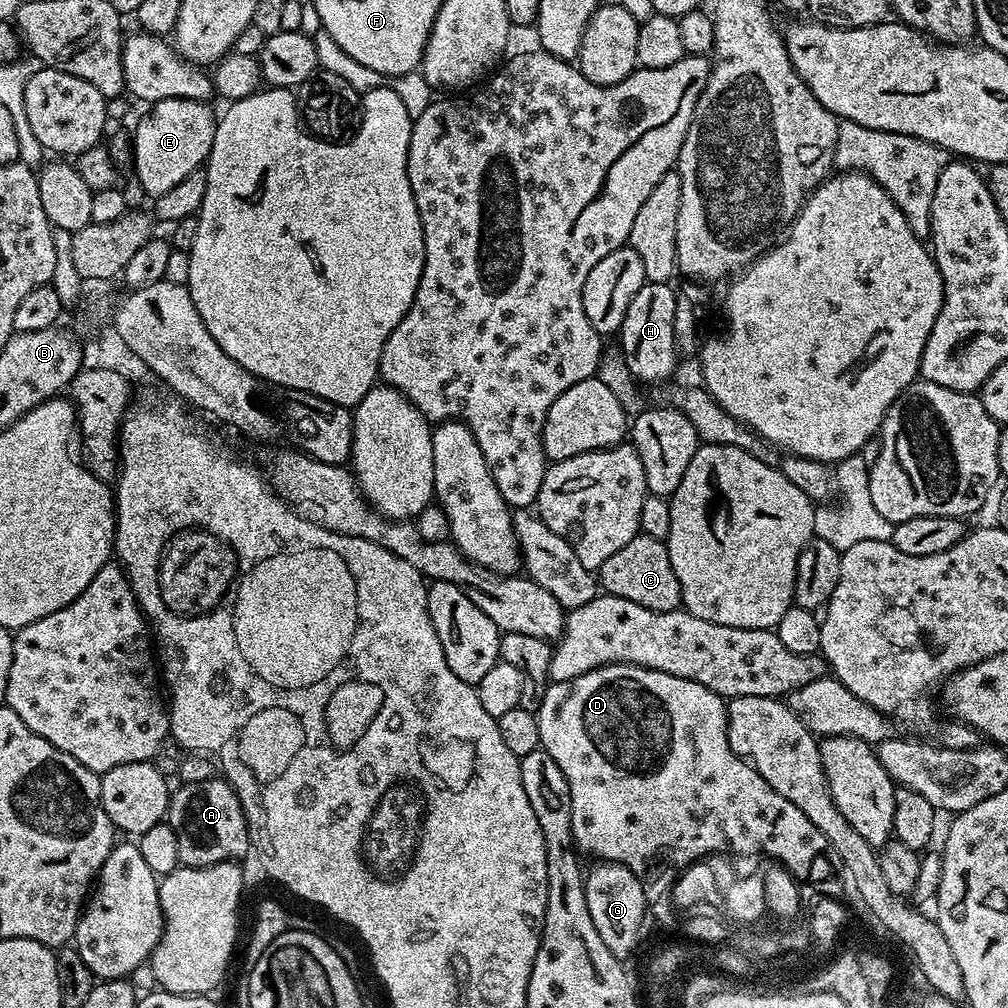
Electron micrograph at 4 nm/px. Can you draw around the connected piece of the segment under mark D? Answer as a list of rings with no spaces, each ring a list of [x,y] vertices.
[[[603,664],[603,666],[602,666],[602,667],[600,667],[600,668],[595,668],[595,669],[594,669],[594,670],[590,670],[590,671],[589,671],[589,672],[587,672],[587,673],[586,673],[586,674],[582,674],[582,675],[581,675],[581,676],[579,676],[579,677],[578,677],[578,678],[570,678],[570,679],[569,679],[569,680],[558,680],[558,681],[555,681],[555,682],[552,682],[552,683],[549,683],[549,684],[548,684],[548,685],[547,685],[547,687],[545,687],[545,688],[544,688],[544,689],[543,689],[543,692],[542,692],[542,695],[544,695],[544,697],[542,697],[542,698],[541,698],[541,700],[540,700],[540,708],[539,708],[539,707],[538,707],[538,711],[537,711],[537,712],[536,712],[536,721],[537,721],[537,722],[538,722],[538,730],[539,730],[539,731],[540,731],[540,748],[541,748],[541,749],[542,749],[542,751],[544,751],[544,752],[545,752],[545,753],[546,753],[546,754],[550,754],[550,758],[554,758],[554,762],[558,762],[558,770],[562,770],[562,774],[566,774],[566,782],[567,782],[567,783],[568,783],[568,785],[569,785],[569,786],[570,786],[570,822],[571,822],[571,823],[572,823],[572,842],[573,842],[573,845],[575,845],[575,847],[576,847],[576,848],[577,848],[577,849],[579,849],[579,851],[580,851],[580,852],[581,852],[581,853],[584,853],[584,852],[589,852],[589,854],[590,854],[590,855],[592,855],[592,856],[596,856],[596,857],[592,857],[592,858],[595,858],[595,859],[596,859],[596,860],[597,860],[597,861],[600,861],[600,862],[611,862],[611,863],[614,863],[614,864],[621,864],[621,865],[622,865],[622,866],[626,866],[626,867],[627,867],[627,868],[628,868],[628,869],[629,869],[629,870],[631,870],[631,871],[632,871],[632,872],[633,872],[633,873],[634,873],[634,875],[635,875],[635,876],[638,876],[638,877],[641,877],[641,878],[644,878],[644,877],[647,877],[647,876],[648,876],[648,875],[649,875],[649,874],[652,874],[652,875],[653,875],[653,876],[655,876],[655,877],[659,877],[659,876],[660,876],[660,875],[662,875],[662,874],[663,874],[663,872],[665,872],[665,873],[666,873],[666,874],[672,874],[672,875],[674,875],[674,876],[676,876],[676,875],[677,875],[677,872],[678,872],[678,870],[679,870],[679,869],[682,869],[682,868],[686,868],[686,867],[688,867],[688,866],[689,866],[689,865],[691,865],[691,864],[693,864],[693,862],[694,862],[694,861],[695,861],[695,860],[696,860],[696,859],[705,859],[705,858],[712,858],[712,857],[715,857],[715,856],[716,856],[716,855],[717,855],[717,854],[724,854],[724,853],[720,853],[720,852],[724,852],[724,851],[728,851],[728,852],[741,852],[741,854],[742,854],[742,855],[744,855],[744,856],[756,856],[756,855],[758,855],[758,854],[759,854],[759,852],[761,852],[761,854],[762,854],[762,855],[764,855],[764,856],[773,856],[773,858],[774,858],[774,859],[772,859],[772,860],[773,860],[773,861],[776,861],[776,862],[779,862],[779,863],[780,863],[780,864],[781,864],[781,865],[783,865],[783,867],[784,867],[784,868],[786,868],[786,869],[787,869],[787,870],[788,870],[788,871],[790,871],[790,872],[792,872],[792,873],[793,873],[793,875],[795,875],[795,876],[796,876],[796,878],[797,878],[797,881],[800,881],[800,882],[803,882],[803,880],[805,880],[805,882],[806,882],[806,883],[808,883],[808,884],[809,884],[809,886],[810,886],[810,887],[812,887],[812,888],[817,888],[817,890],[818,890],[818,892],[817,892],[817,893],[819,893],[819,895],[820,895],[820,896],[821,896],[821,897],[835,897],[835,898],[840,898],[840,897],[843,897],[843,895],[842,895],[842,894],[843,894],[843,892],[844,892],[844,884],[845,884],[845,888],[846,888],[846,873],[845,873],[845,871],[844,871],[844,864],[843,864],[843,863],[842,863],[842,861],[841,861],[841,860],[840,860],[840,859],[839,859],[839,858],[838,858],[838,850],[834,850],[834,846],[830,846],[830,842],[826,842],[826,834],[822,834],[822,830],[818,830],[818,826],[814,826],[814,822],[810,822],[810,818],[806,818],[806,814],[802,814],[802,810],[798,810],[798,806],[794,806],[794,802],[786,802],[786,798],[782,798],[782,794],[778,794],[778,793],[777,793],[777,792],[776,792],[776,791],[774,791],[774,790],[773,790],[773,788],[772,788],[772,787],[771,787],[771,786],[770,786],[770,782],[766,782],[766,778],[762,778],[762,774],[758,774],[758,770],[754,770],[754,769],[753,769],[753,768],[751,768],[751,766],[749,766],[749,764],[748,764],[748,763],[746,763],[746,762],[745,762],[745,760],[744,760],[744,759],[743,759],[743,758],[742,758],[742,757],[741,757],[741,756],[736,756],[736,755],[735,755],[735,754],[734,754],[734,750],[730,750],[730,746],[729,746],[729,745],[728,745],[728,710],[727,710],[727,707],[726,707],[726,700],[725,700],[725,697],[723,697],[723,696],[719,696],[719,695],[718,695],[718,694],[714,694],[714,693],[713,693],[713,692],[711,692],[711,691],[710,691],[710,690],[706,690],[706,686],[702,686],[702,685],[701,685],[701,684],[699,684],[699,683],[698,683],[698,682],[690,682],[690,681],[689,681],[689,680],[687,680],[687,679],[686,679],[686,678],[674,678],[674,674],[662,674],[662,673],[661,673],[661,672],[659,672],[659,671],[658,671],[658,670],[650,670],[650,669],[649,669],[649,668],[639,668],[639,667],[638,667],[638,666],[634,666],[634,665],[633,665],[633,664]]]

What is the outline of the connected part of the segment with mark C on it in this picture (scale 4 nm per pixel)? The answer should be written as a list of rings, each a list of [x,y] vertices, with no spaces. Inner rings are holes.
[[[643,534],[630,538],[622,550],[610,554],[610,558],[602,562],[598,569],[598,584],[607,595],[638,602],[638,606],[646,606],[646,610],[675,612],[682,604],[678,574],[674,574],[674,566],[670,566],[667,543]]]

